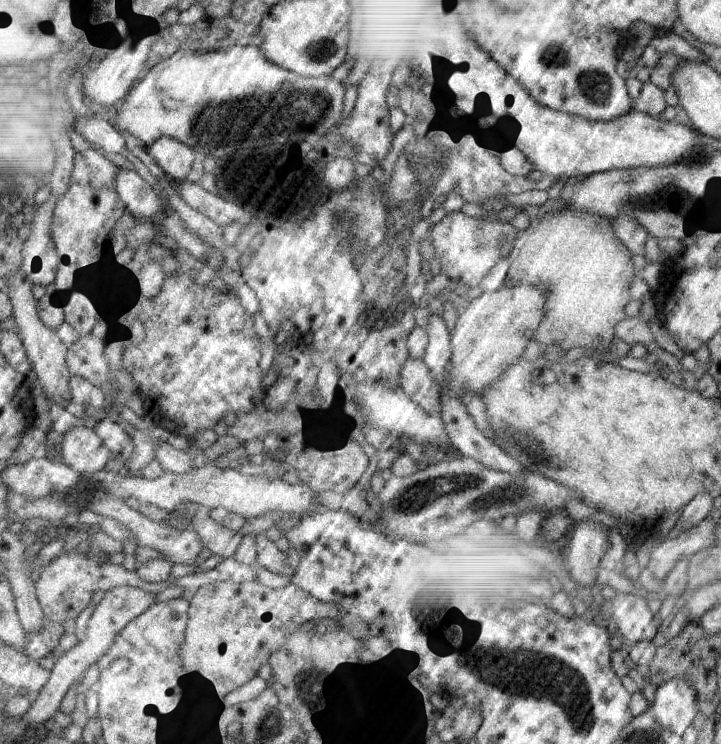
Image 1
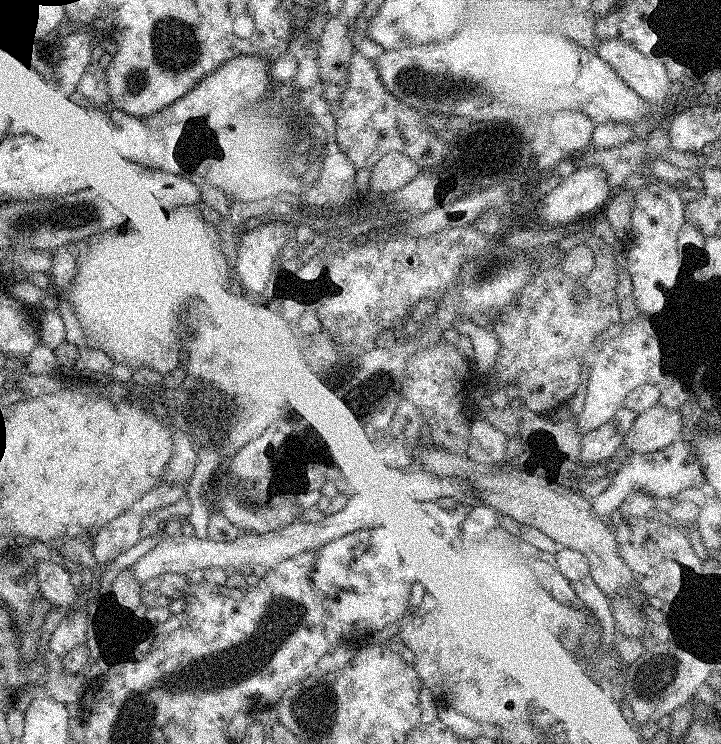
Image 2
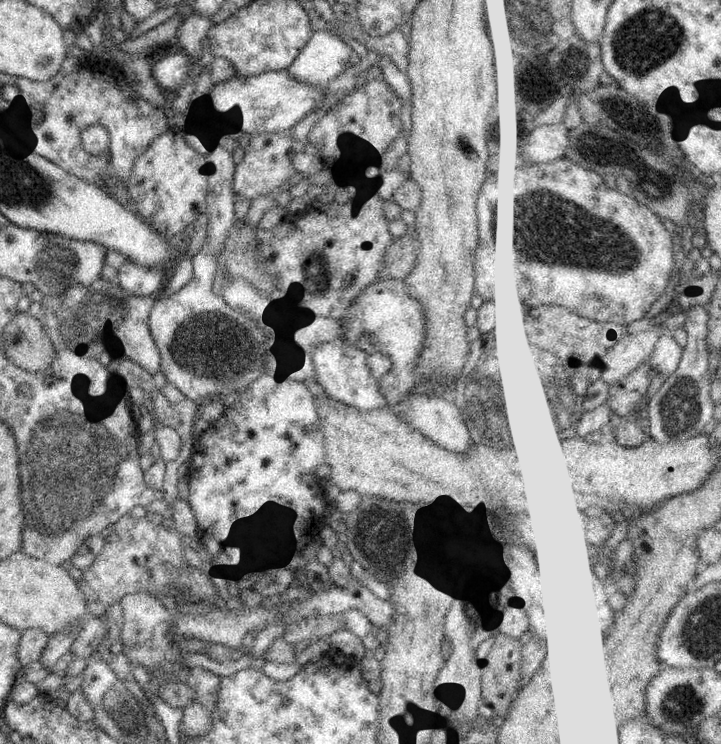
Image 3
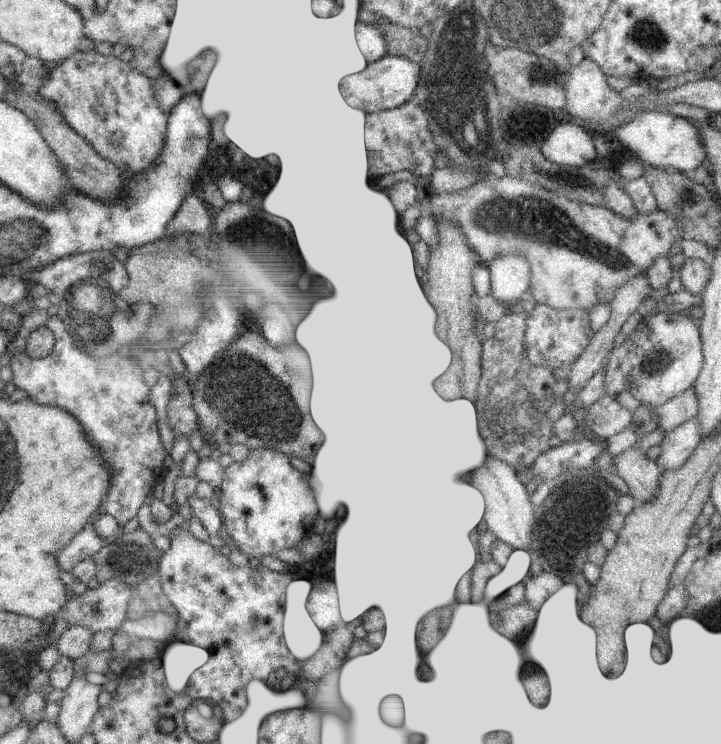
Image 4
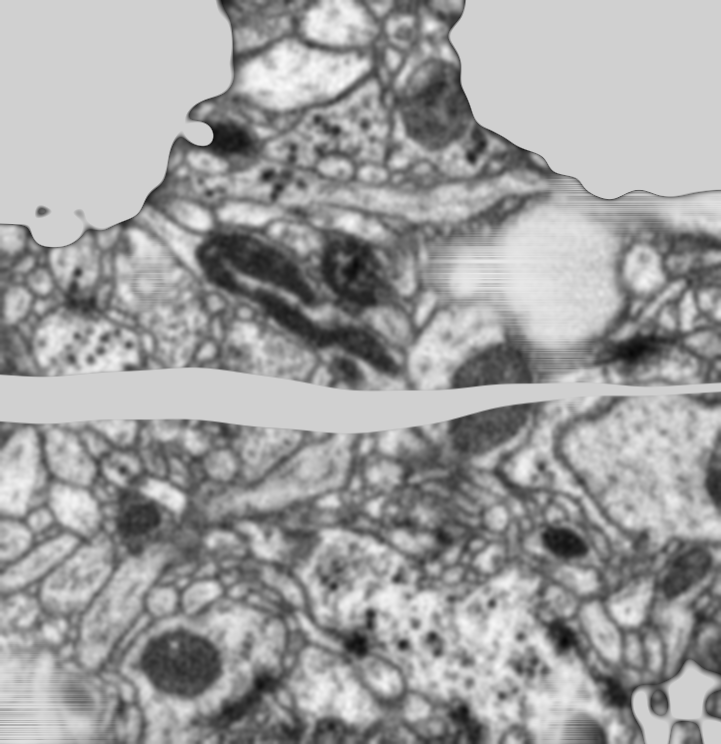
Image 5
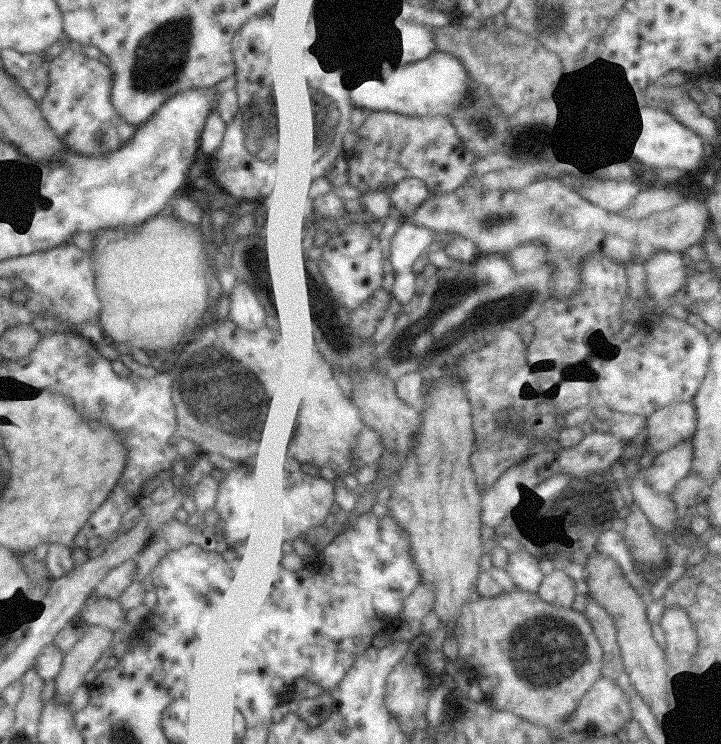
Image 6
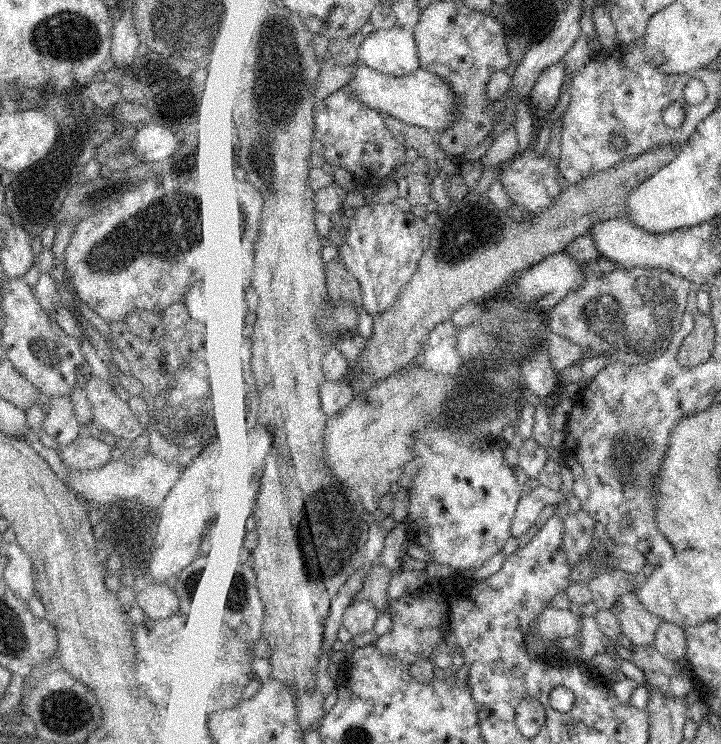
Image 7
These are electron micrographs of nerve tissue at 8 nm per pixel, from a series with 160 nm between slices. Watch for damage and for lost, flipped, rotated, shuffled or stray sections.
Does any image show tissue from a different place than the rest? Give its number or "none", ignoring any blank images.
none

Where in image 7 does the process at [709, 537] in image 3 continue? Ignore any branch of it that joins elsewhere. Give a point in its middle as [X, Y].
[20, 569]

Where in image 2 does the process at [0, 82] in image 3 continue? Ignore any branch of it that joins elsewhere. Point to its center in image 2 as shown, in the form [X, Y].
[92, 91]

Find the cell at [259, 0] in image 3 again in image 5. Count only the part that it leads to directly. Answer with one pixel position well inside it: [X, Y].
[435, 116]

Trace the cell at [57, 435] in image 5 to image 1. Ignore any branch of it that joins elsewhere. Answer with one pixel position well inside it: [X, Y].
[83, 449]

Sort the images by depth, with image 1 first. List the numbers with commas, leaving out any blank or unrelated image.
1, 2, 5, 6, 4, 7, 3

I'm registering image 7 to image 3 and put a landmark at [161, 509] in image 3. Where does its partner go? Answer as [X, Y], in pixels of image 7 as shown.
[547, 507]

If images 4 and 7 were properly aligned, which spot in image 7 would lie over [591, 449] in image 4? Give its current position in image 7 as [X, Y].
[119, 448]

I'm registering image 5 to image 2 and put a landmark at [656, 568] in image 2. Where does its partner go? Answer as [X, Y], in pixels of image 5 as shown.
[75, 598]

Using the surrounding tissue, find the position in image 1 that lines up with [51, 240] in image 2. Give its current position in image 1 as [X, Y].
[654, 225]

